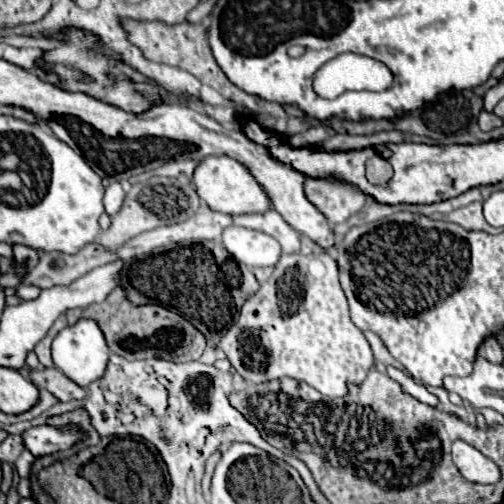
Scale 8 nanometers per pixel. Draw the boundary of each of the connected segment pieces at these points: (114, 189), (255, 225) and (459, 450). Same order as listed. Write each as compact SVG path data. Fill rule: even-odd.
M111 184L107 190L105 190L105 212L109 214L109 216L113 216L115 212L119 212L119 208L121 208L121 204L123 204L123 196L125 196L125 192L123 192L123 188L121 188L121 184Z
M269 210L265 214L245 214L245 216L233 216L235 226L243 226L243 228L251 228L251 230L259 230L265 232L269 236L273 236L285 254L293 254L299 250L299 238L301 234L295 232L275 210Z
M457 440L453 444L453 462L459 472L471 482L497 484L501 480L501 470L497 468L497 464L463 440Z

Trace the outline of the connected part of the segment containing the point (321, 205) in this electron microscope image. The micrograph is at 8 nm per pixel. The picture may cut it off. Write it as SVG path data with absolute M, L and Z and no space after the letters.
M305 180L307 198L327 216L329 224L341 224L359 212L369 196L365 196L359 188L335 180Z

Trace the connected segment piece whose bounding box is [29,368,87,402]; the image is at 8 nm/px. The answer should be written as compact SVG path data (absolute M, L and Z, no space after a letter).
M45 368L45 370L33 370L29 374L29 380L39 386L49 390L57 400L69 402L69 400L83 400L87 396L87 390L73 380L69 380L61 370L57 368Z

